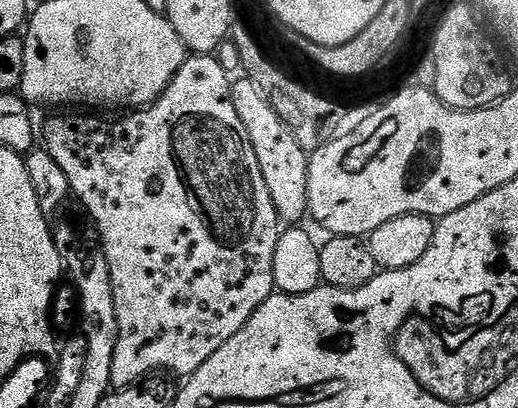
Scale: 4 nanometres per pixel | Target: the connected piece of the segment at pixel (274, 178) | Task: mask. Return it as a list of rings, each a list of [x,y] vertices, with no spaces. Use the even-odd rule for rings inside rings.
[[[247,78],[235,79],[230,86],[232,106],[236,106],[236,114],[244,130],[248,130],[248,138],[256,150],[256,162],[260,162],[260,170],[264,174],[264,182],[268,182],[268,194],[272,194],[272,206],[276,206],[279,221],[286,226],[294,226],[308,216],[308,154],[300,148],[295,136],[295,129],[282,120],[275,108],[275,101],[261,89],[256,82]]]

